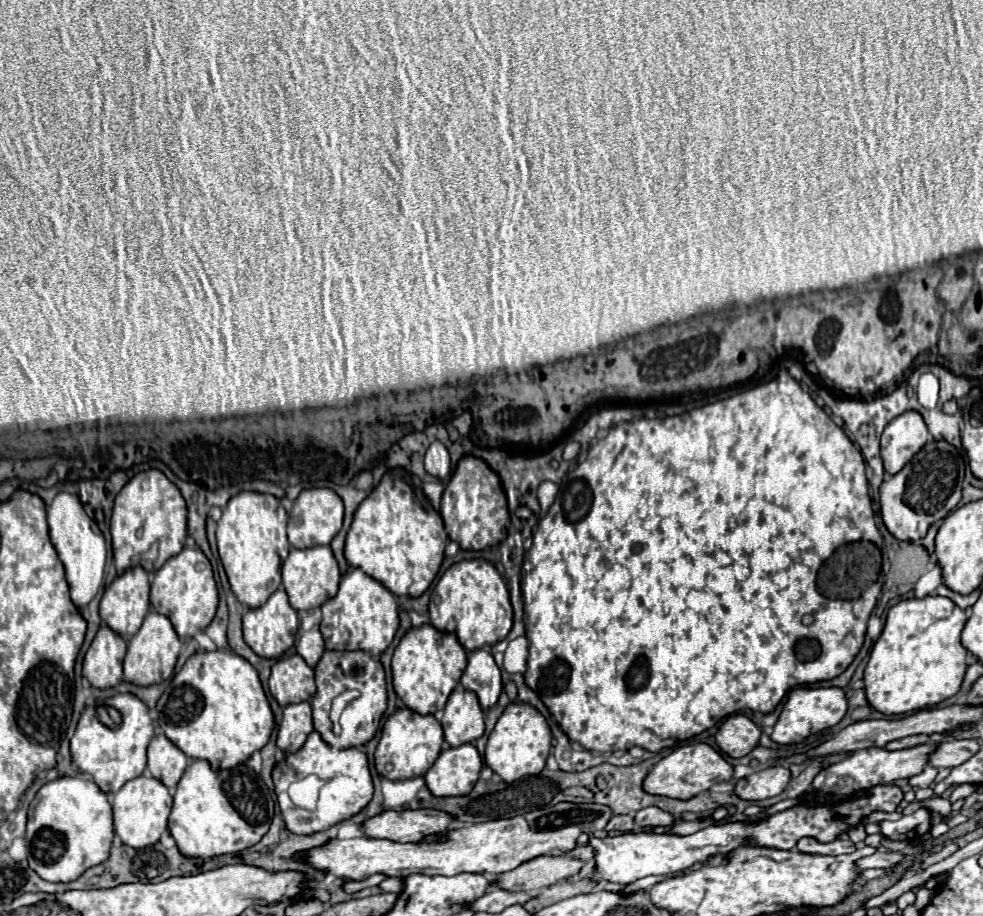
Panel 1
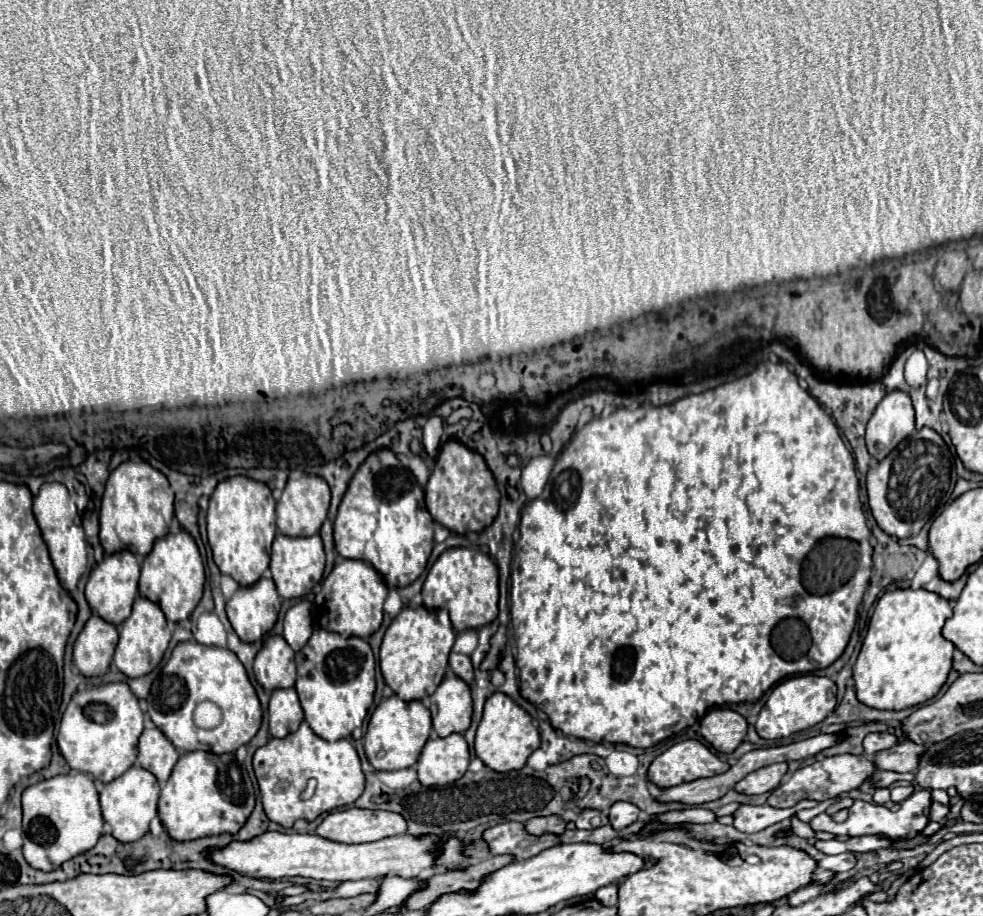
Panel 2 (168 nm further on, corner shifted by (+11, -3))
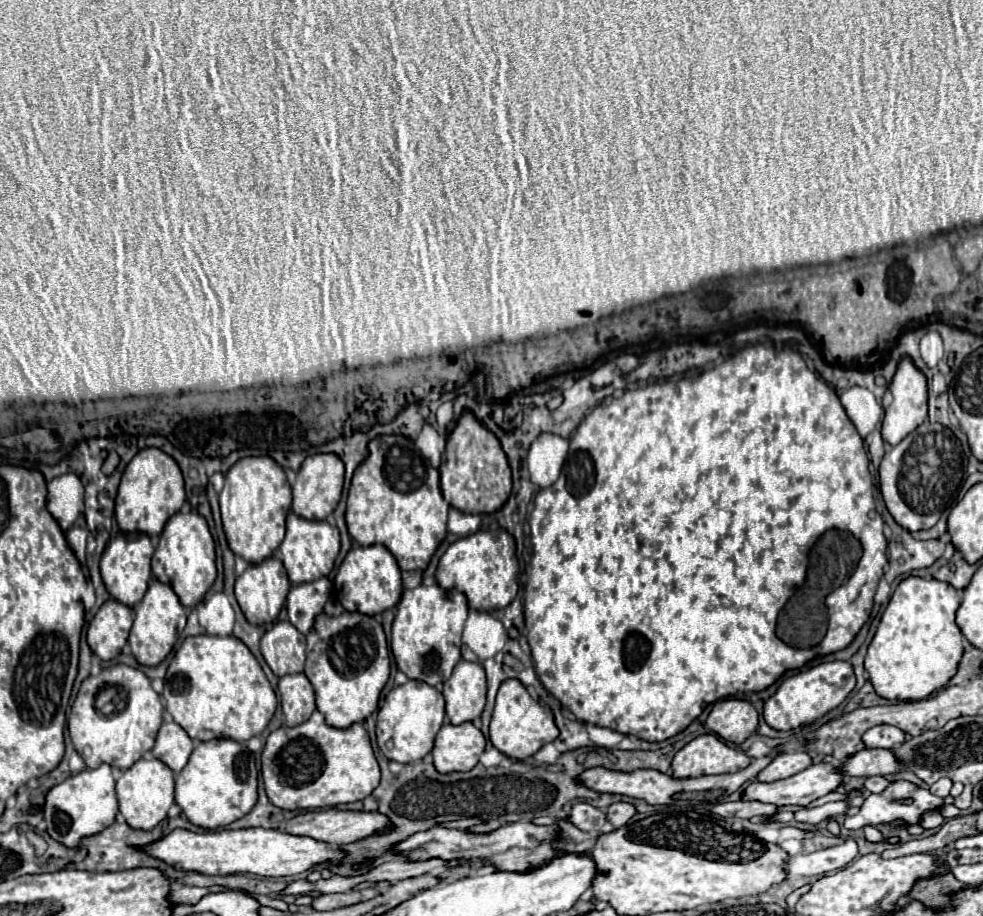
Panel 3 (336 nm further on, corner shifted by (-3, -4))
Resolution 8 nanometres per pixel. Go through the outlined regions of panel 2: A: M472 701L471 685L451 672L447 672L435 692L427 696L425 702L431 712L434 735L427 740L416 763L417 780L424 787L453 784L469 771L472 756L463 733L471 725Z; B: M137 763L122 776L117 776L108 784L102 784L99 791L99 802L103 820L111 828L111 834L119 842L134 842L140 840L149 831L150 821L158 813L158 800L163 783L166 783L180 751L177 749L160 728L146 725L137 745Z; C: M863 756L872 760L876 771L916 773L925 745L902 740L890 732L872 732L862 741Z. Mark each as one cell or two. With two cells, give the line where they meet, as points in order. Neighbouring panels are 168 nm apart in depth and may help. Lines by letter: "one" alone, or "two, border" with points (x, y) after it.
A: two, border (462, 733), (454, 731), (444, 737), (437, 734), (434, 735)
B: two, border (136, 764), (146, 768), (161, 784)
C: two, border (901, 739), (890, 747), (878, 751), (872, 759)

